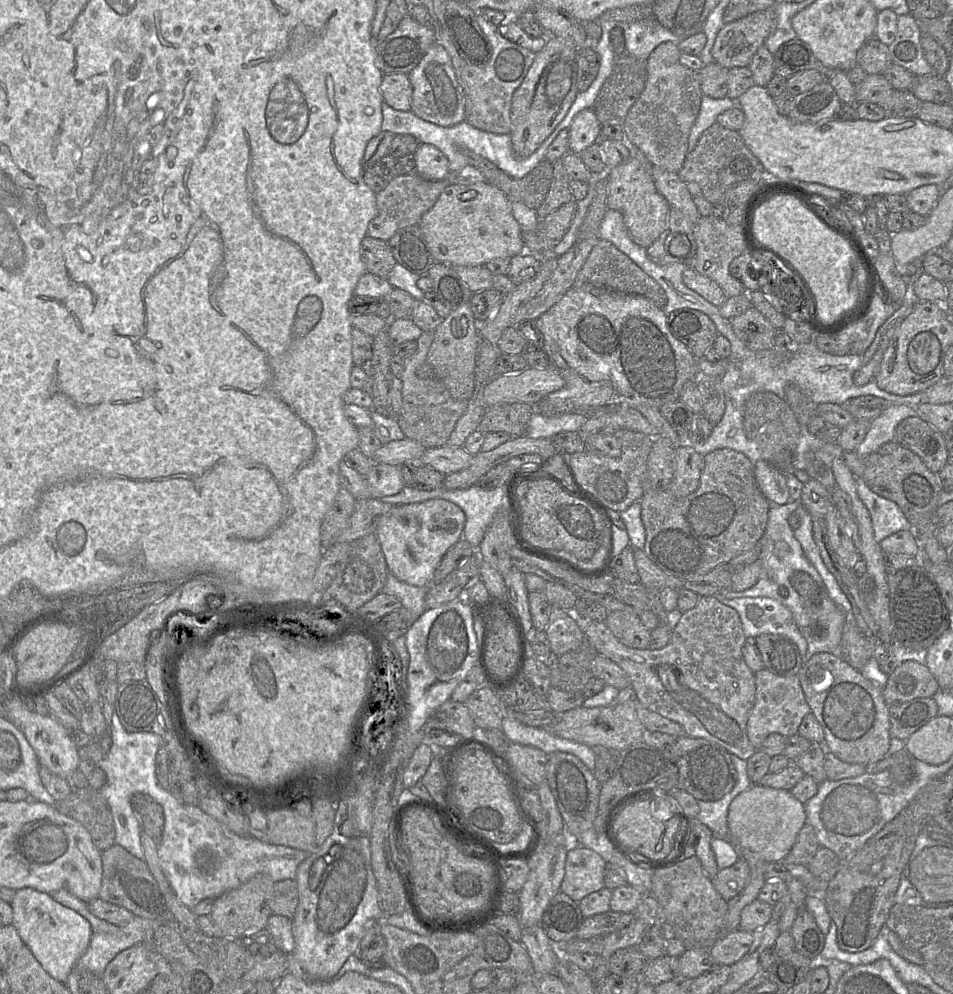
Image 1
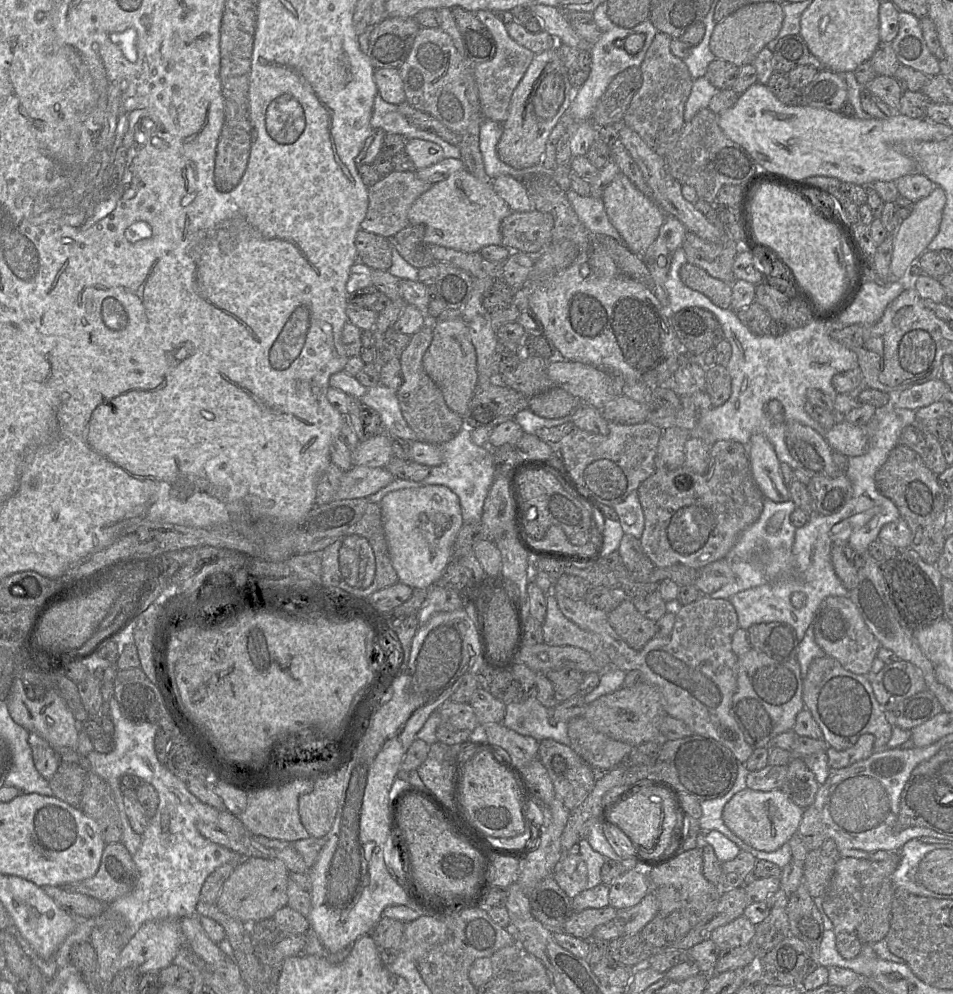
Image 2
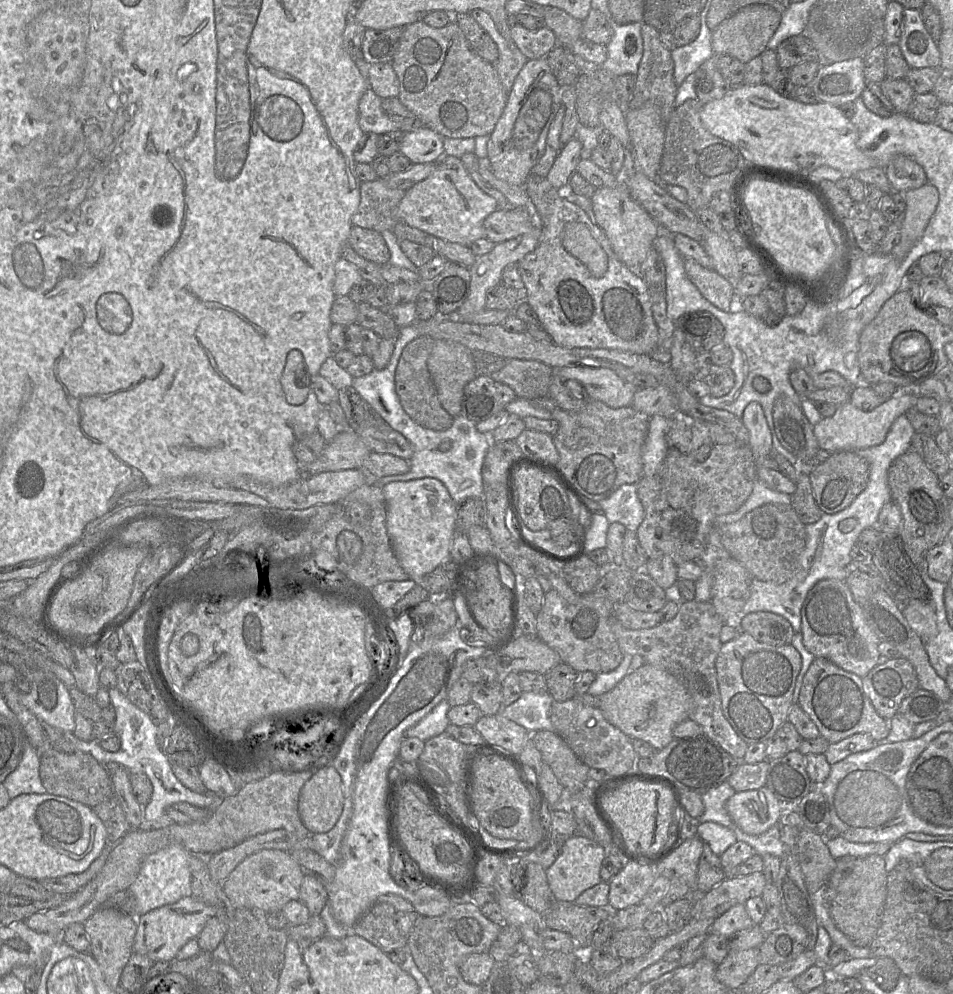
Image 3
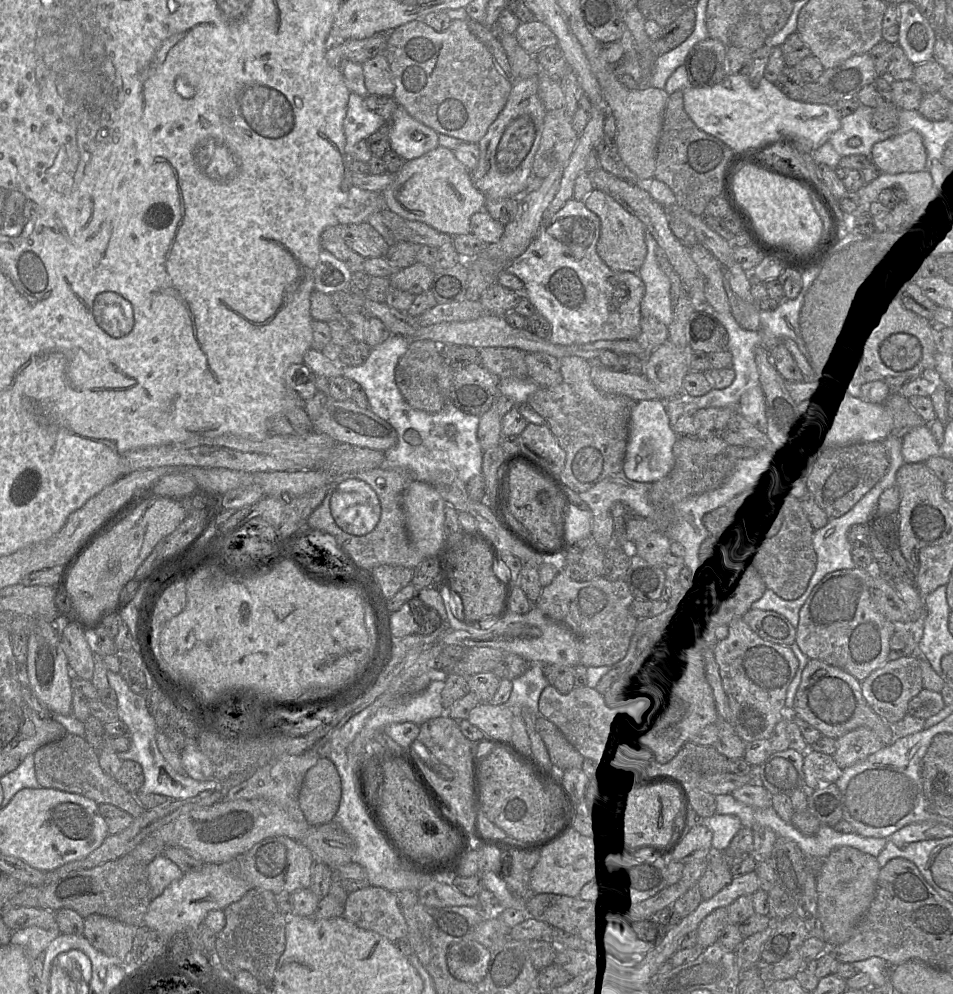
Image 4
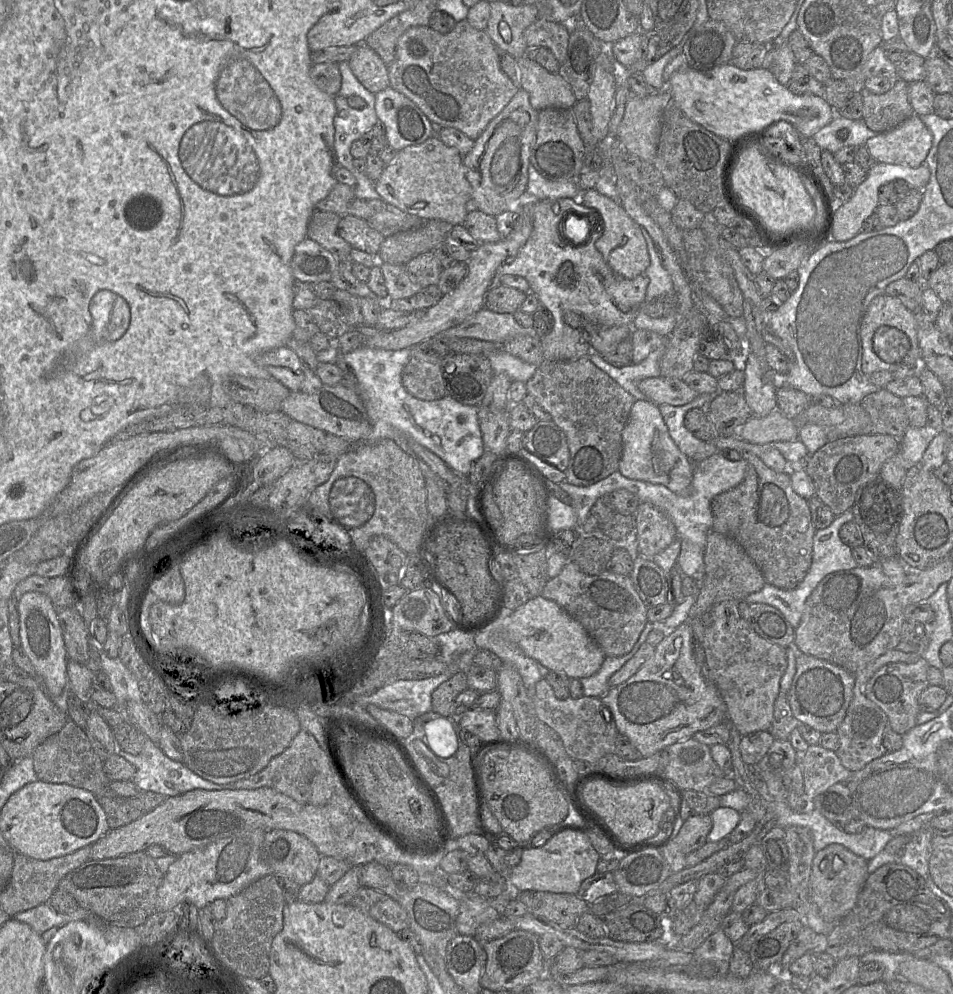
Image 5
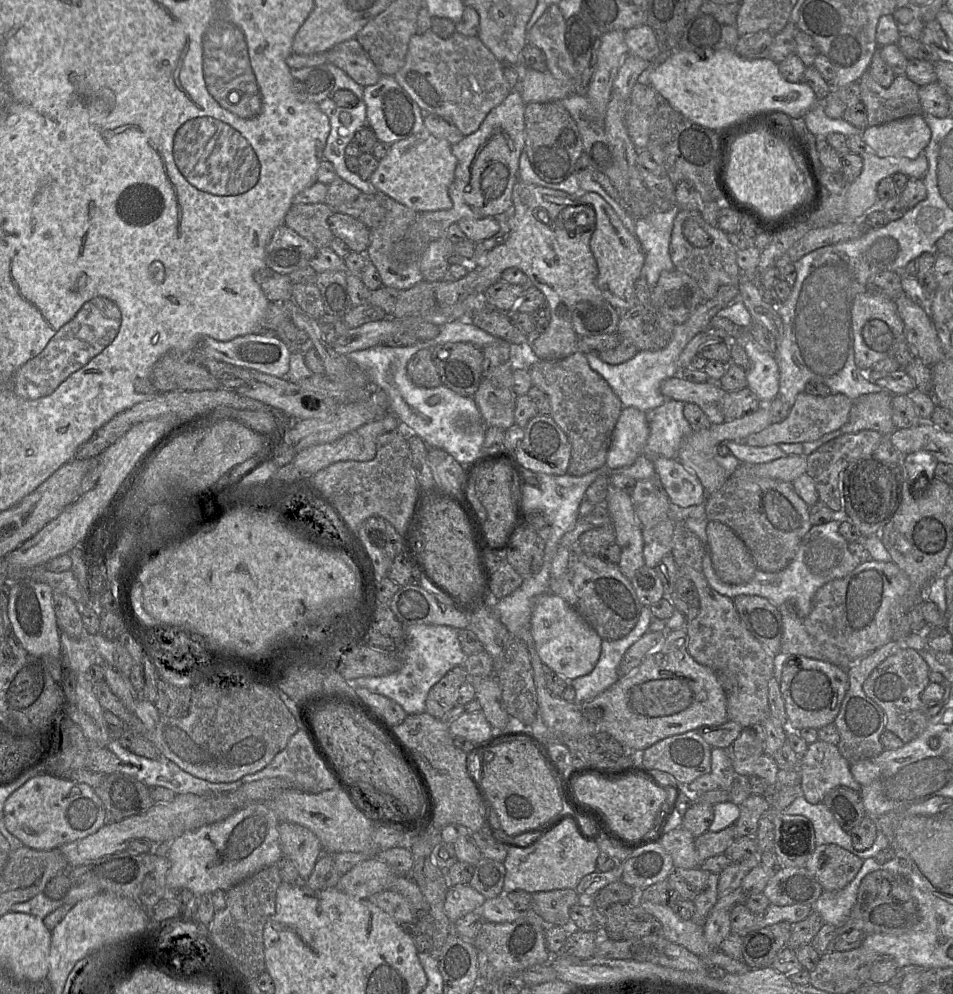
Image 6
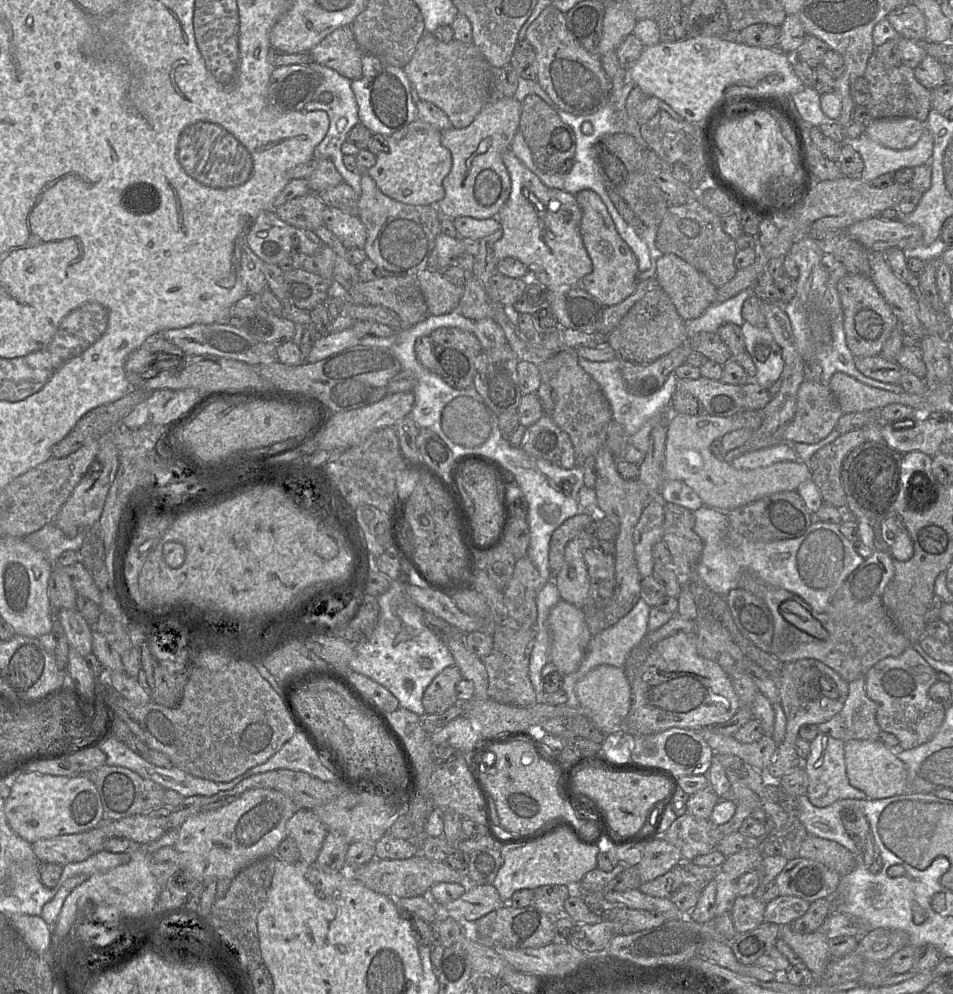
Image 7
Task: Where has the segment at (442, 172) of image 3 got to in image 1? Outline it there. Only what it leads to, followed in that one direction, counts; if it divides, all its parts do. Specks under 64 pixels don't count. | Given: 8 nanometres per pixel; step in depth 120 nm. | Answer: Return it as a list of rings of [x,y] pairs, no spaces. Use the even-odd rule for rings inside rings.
[[[488,181],[448,185],[418,225],[435,263],[478,266],[526,252],[522,229],[513,216],[511,203],[512,200],[501,189]]]

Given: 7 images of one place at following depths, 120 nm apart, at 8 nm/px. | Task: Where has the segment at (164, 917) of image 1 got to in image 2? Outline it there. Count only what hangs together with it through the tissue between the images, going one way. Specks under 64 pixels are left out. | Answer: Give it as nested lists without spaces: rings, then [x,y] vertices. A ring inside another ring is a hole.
[[[123,843],[106,844],[96,874],[88,879],[71,883],[64,888],[110,904],[131,892],[138,879],[138,870],[132,855]]]

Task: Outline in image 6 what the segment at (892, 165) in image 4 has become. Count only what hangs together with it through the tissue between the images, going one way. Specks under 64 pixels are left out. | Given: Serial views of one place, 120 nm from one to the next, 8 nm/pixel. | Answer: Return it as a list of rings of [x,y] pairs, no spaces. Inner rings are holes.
[[[917,114],[876,126],[867,126],[862,137],[880,157],[918,157],[930,142],[931,129]]]

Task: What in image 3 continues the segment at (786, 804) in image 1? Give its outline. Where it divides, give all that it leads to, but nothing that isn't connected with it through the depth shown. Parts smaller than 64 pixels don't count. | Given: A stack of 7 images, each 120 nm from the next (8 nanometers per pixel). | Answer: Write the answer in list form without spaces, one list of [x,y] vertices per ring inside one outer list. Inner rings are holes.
[[[761,787],[755,790],[736,792],[726,802],[726,810],[732,821],[743,832],[750,835],[760,835],[766,832],[770,827],[778,824],[787,808],[768,788]]]

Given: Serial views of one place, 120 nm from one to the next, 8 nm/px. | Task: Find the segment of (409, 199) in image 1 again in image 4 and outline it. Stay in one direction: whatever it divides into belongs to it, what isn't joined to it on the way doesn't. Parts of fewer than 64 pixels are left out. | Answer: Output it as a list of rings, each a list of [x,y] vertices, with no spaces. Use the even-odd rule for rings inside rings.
[[[352,186],[347,201],[335,210],[339,224],[367,222],[370,215],[388,209],[380,192],[364,190]]]

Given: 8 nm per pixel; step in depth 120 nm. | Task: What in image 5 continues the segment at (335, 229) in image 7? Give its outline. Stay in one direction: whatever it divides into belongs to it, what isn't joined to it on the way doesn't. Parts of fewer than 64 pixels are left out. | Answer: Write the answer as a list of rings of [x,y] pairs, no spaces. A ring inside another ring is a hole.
[[[352,214],[341,216],[338,223],[338,233],[352,248],[371,255],[378,254],[385,238],[372,228],[366,220]]]

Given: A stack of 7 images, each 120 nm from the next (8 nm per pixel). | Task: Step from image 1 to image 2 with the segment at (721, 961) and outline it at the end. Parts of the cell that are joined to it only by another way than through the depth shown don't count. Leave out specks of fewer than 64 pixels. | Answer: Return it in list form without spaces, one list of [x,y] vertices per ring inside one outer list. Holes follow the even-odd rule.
[[[741,915],[732,922],[716,928],[712,932],[711,939],[721,951],[728,951],[750,944],[755,933],[756,925]]]

